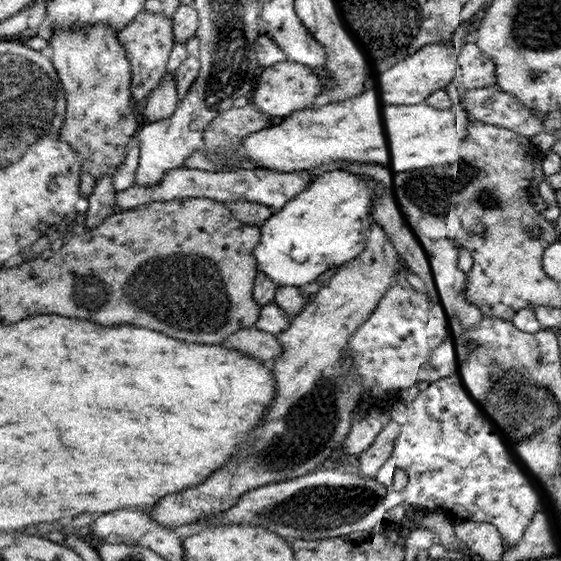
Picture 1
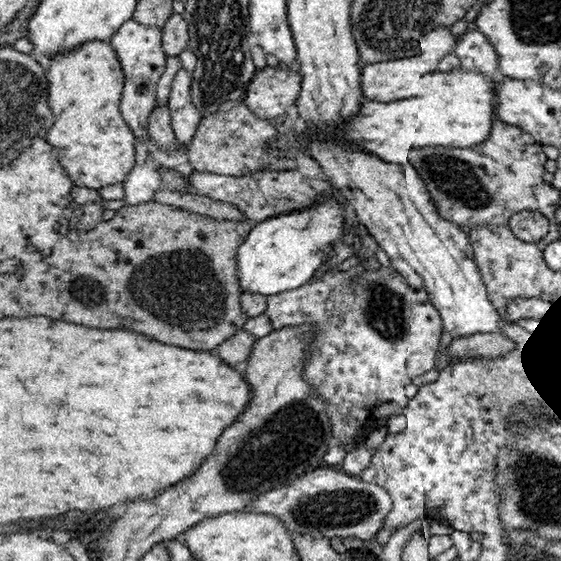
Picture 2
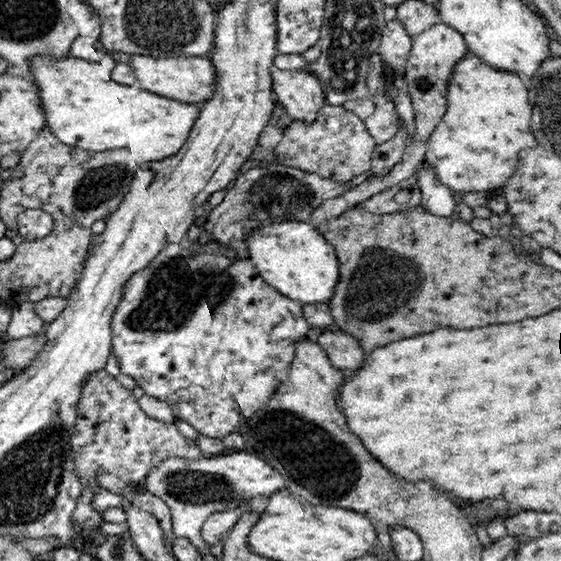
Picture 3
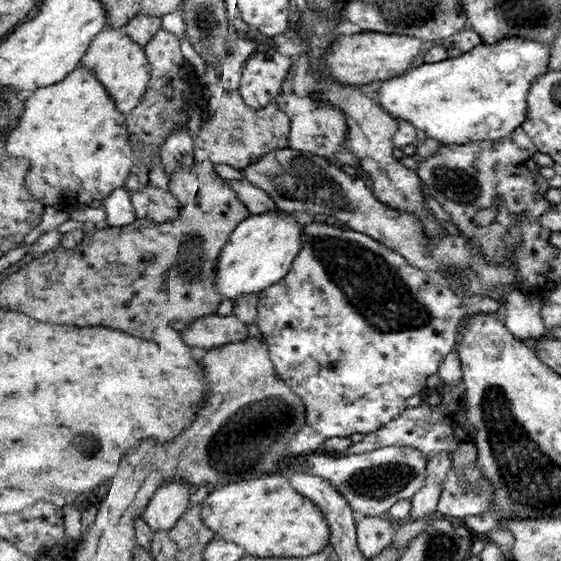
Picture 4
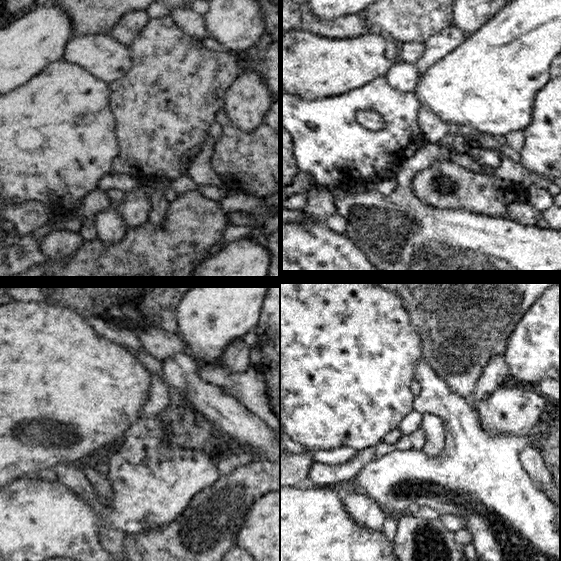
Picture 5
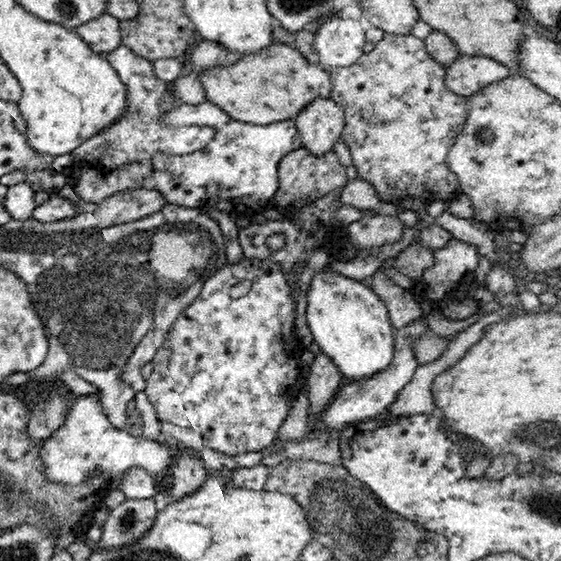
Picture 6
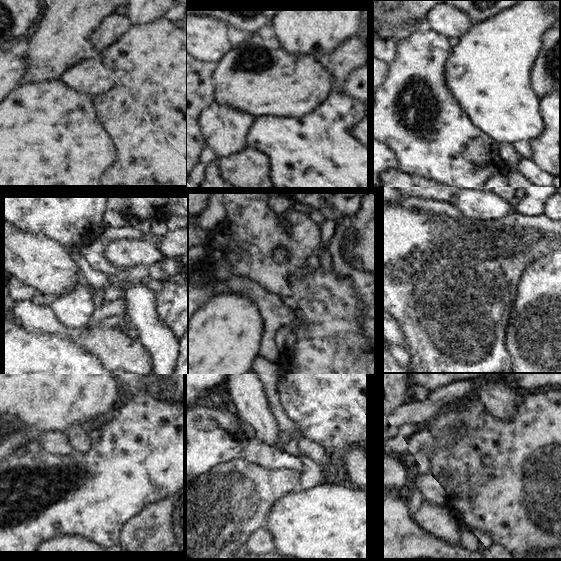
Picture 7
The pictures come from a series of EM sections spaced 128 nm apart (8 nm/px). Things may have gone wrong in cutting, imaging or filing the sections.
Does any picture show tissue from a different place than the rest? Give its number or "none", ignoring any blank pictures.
none

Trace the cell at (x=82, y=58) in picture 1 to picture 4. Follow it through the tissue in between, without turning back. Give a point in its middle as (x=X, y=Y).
(x=81, y=148)

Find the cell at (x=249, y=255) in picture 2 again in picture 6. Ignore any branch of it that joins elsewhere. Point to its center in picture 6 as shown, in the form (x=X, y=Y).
(x=348, y=323)

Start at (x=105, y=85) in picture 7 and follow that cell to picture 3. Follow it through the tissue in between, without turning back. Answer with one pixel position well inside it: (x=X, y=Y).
(x=432, y=53)

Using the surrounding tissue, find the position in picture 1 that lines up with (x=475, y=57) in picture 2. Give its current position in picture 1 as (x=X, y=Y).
(x=462, y=63)

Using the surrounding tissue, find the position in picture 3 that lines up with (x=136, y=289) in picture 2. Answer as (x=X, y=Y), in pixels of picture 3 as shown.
(x=428, y=288)

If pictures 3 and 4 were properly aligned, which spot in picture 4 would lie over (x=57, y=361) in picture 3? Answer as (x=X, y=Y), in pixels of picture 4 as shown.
(x=502, y=358)

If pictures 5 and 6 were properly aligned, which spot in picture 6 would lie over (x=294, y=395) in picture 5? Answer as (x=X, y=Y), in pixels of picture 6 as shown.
(x=268, y=401)

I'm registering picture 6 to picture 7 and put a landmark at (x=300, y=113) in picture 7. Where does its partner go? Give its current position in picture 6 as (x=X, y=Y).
(x=251, y=121)

